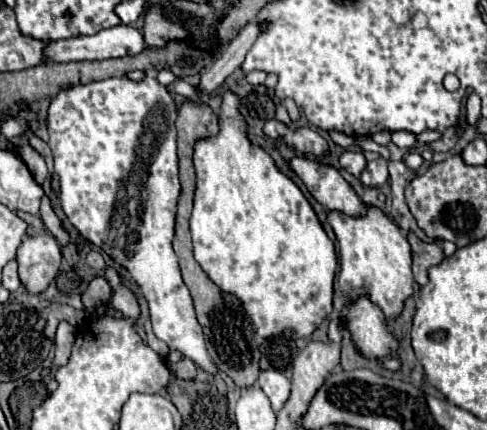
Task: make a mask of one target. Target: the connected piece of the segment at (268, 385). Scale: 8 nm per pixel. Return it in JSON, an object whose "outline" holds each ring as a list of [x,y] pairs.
{"outline":[[[269,369],[269,371],[259,373],[259,385],[265,391],[265,395],[269,397],[271,405],[273,405],[273,411],[279,413],[281,407],[285,405],[285,401],[289,399],[291,381],[281,371]]]}

